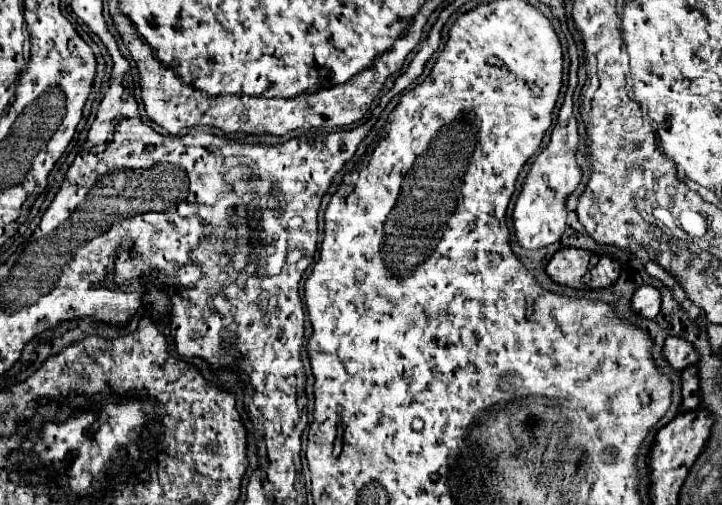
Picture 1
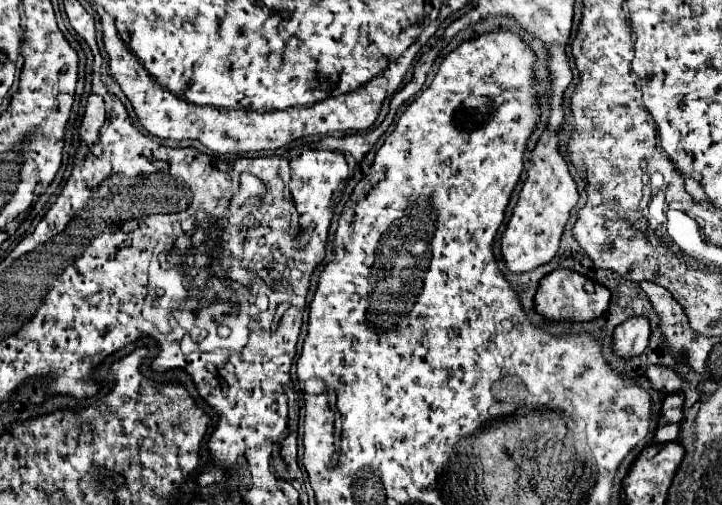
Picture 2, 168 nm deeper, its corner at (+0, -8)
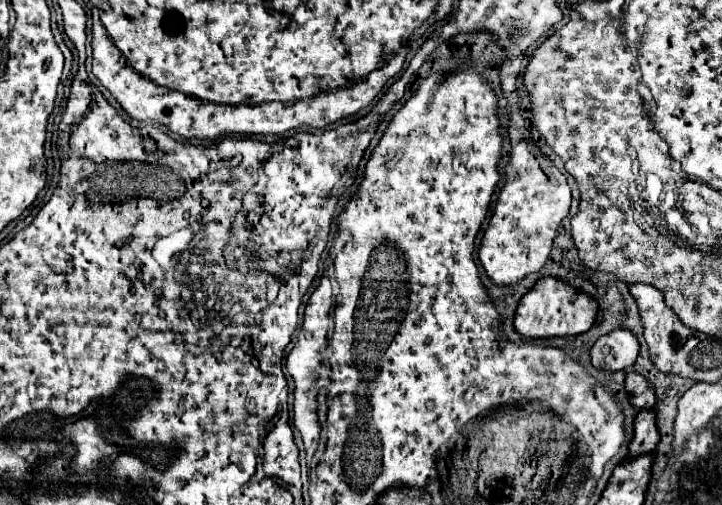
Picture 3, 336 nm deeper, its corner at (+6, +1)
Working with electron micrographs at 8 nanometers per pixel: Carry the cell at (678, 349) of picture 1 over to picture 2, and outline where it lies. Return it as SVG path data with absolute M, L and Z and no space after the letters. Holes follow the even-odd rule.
M651 365L651 367L647 369L647 373L645 373L645 375L647 375L647 379L649 379L651 387L653 387L655 391L659 391L659 393L669 395L669 393L677 393L677 391L681 389L681 383L679 383L677 375L675 375L673 371L665 369L665 367Z

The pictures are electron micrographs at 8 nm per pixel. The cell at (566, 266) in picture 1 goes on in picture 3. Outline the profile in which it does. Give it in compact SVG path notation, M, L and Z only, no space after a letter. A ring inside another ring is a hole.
M543 276L535 286L521 298L515 312L515 330L529 338L551 338L551 336L573 336L587 332L597 316L597 302L589 294L573 288L569 282L555 276Z

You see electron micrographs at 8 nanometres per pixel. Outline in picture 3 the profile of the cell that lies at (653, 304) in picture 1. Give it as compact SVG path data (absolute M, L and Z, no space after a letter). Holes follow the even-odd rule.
M613 330L599 338L591 348L591 364L603 366L609 370L625 370L629 368L639 354L639 340L631 330ZM609 346L605 354L603 348Z

